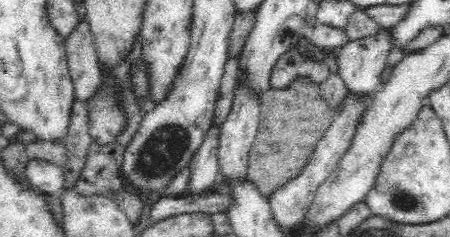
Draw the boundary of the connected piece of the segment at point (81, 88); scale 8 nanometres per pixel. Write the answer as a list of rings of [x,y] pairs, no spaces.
[[[86,16],[77,21],[73,32],[64,40],[68,68],[74,83],[74,97],[88,102],[99,90],[104,74]]]

